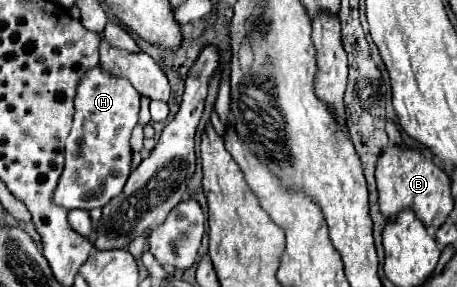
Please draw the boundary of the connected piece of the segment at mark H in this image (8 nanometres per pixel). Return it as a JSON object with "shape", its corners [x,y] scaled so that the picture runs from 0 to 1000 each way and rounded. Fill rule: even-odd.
{"shape":[[[217,226],[173,275],[160,443],[142,491],[142,589],[116,679],[125,714],[142,728],[199,735],[208,721],[230,721],[269,666],[287,603],[282,484],[304,422],[304,359],[309,331],[287,282],[243,261]]]}

